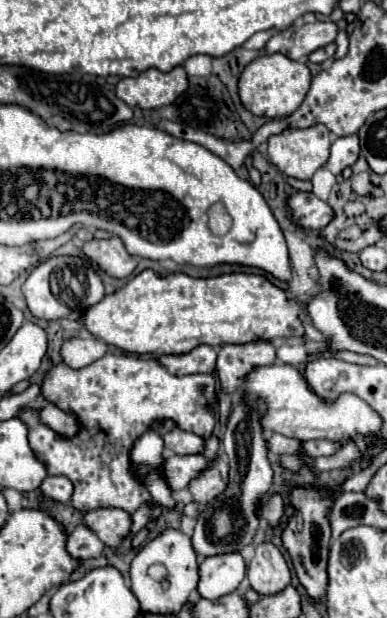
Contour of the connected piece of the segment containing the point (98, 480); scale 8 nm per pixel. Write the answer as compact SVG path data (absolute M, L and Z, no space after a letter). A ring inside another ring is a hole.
M104 355L90 363L84 369L70 369L68 365L58 365L50 369L48 377L42 385L42 395L56 403L62 411L74 411L78 415L80 431L70 439L56 439L56 433L38 421L38 411L22 411L20 419L30 427L30 445L36 455L46 463L50 475L66 475L74 483L72 505L80 511L92 511L98 507L118 507L128 511L130 515L146 501L150 501L148 489L134 477L130 469L128 451L144 431L148 431L150 423L156 419L172 419L184 431L192 431L200 437L210 437L216 415L206 409L206 405L214 399L216 379L212 375L186 375L176 377L170 375L156 359L140 359L138 355Z

